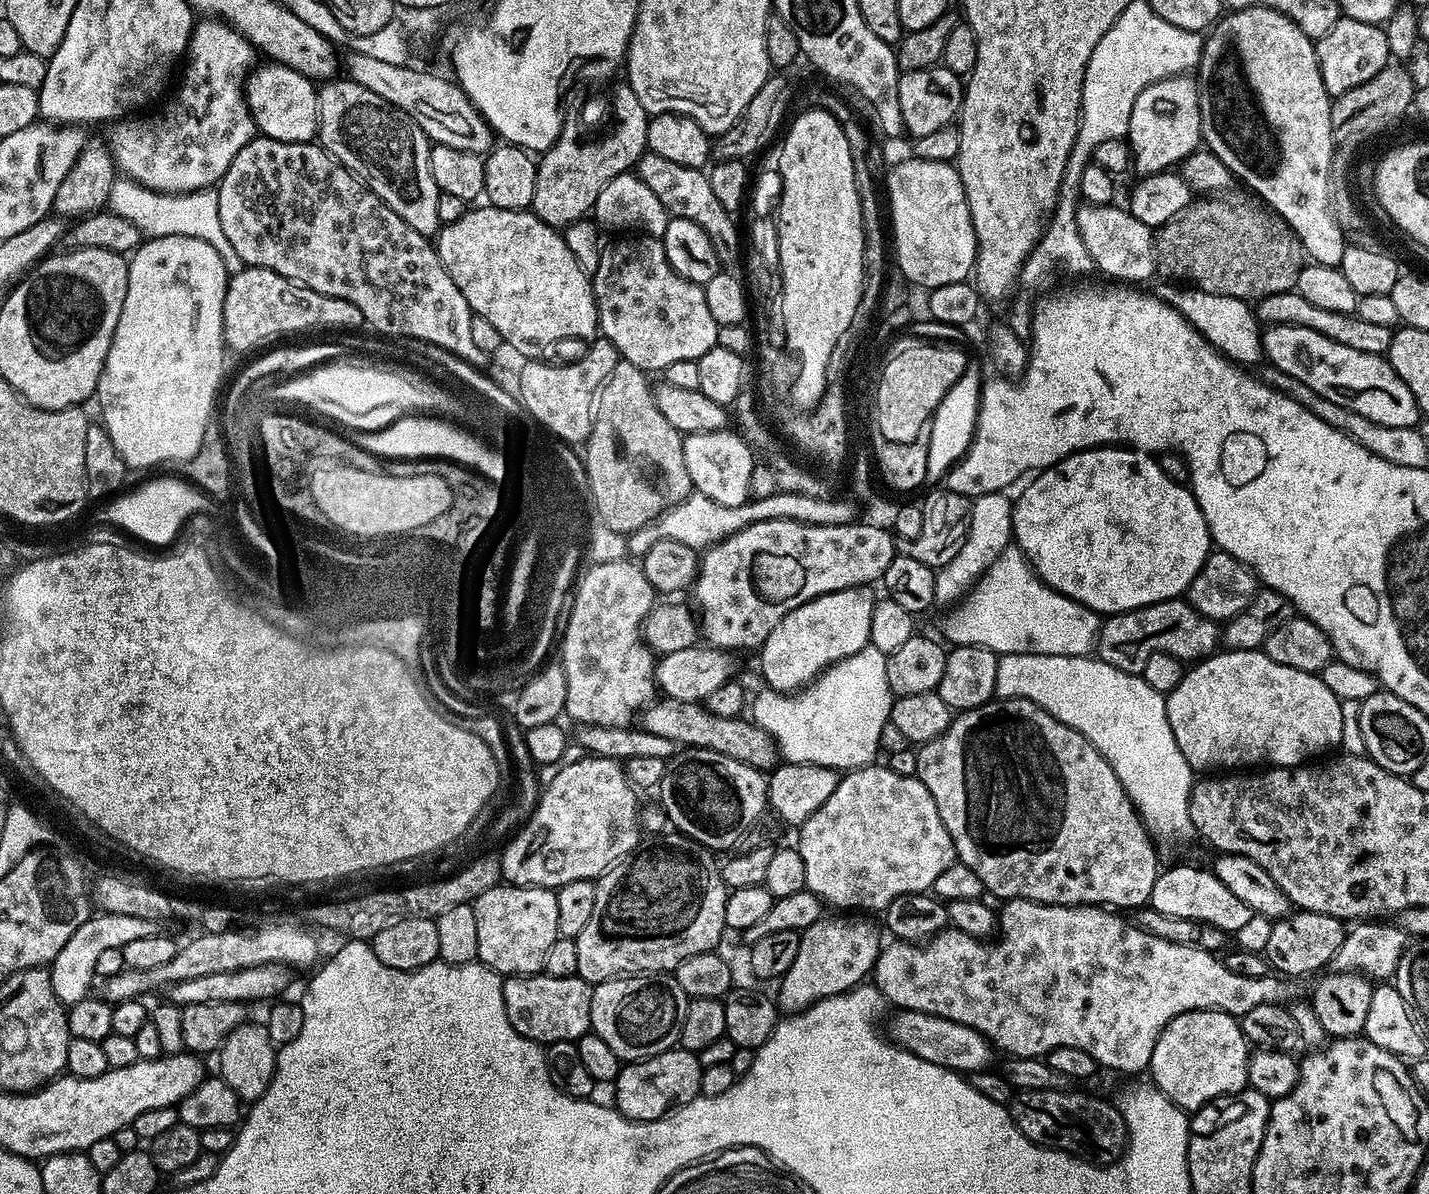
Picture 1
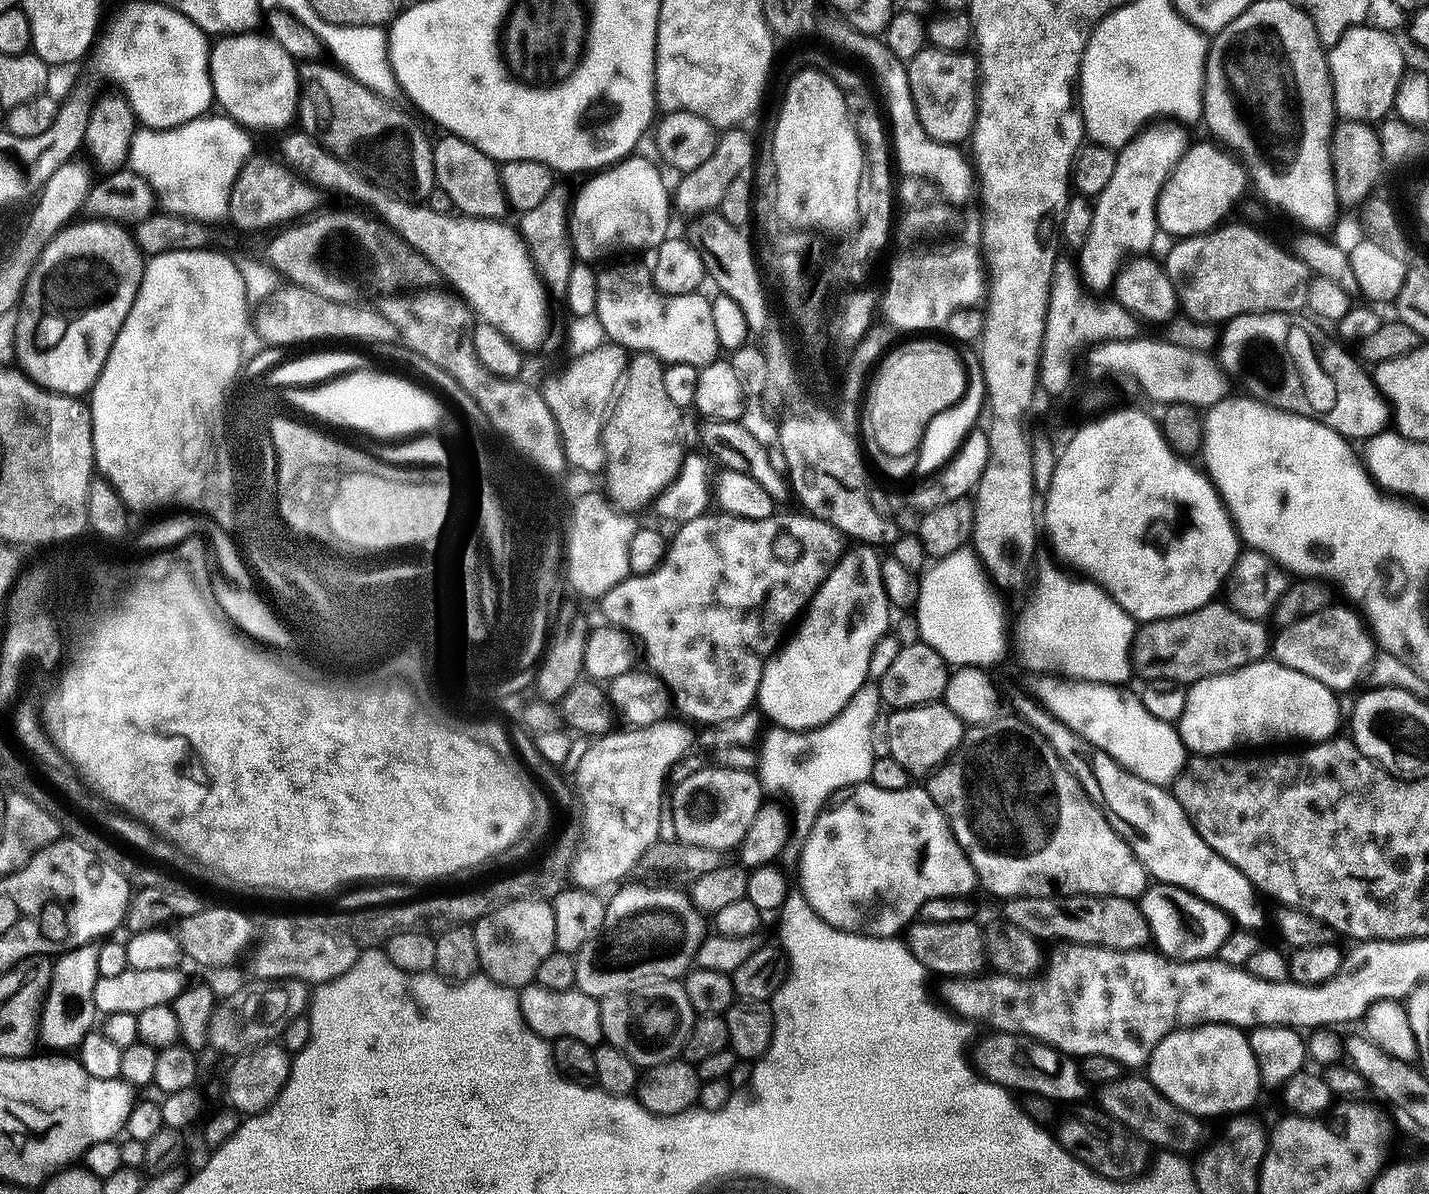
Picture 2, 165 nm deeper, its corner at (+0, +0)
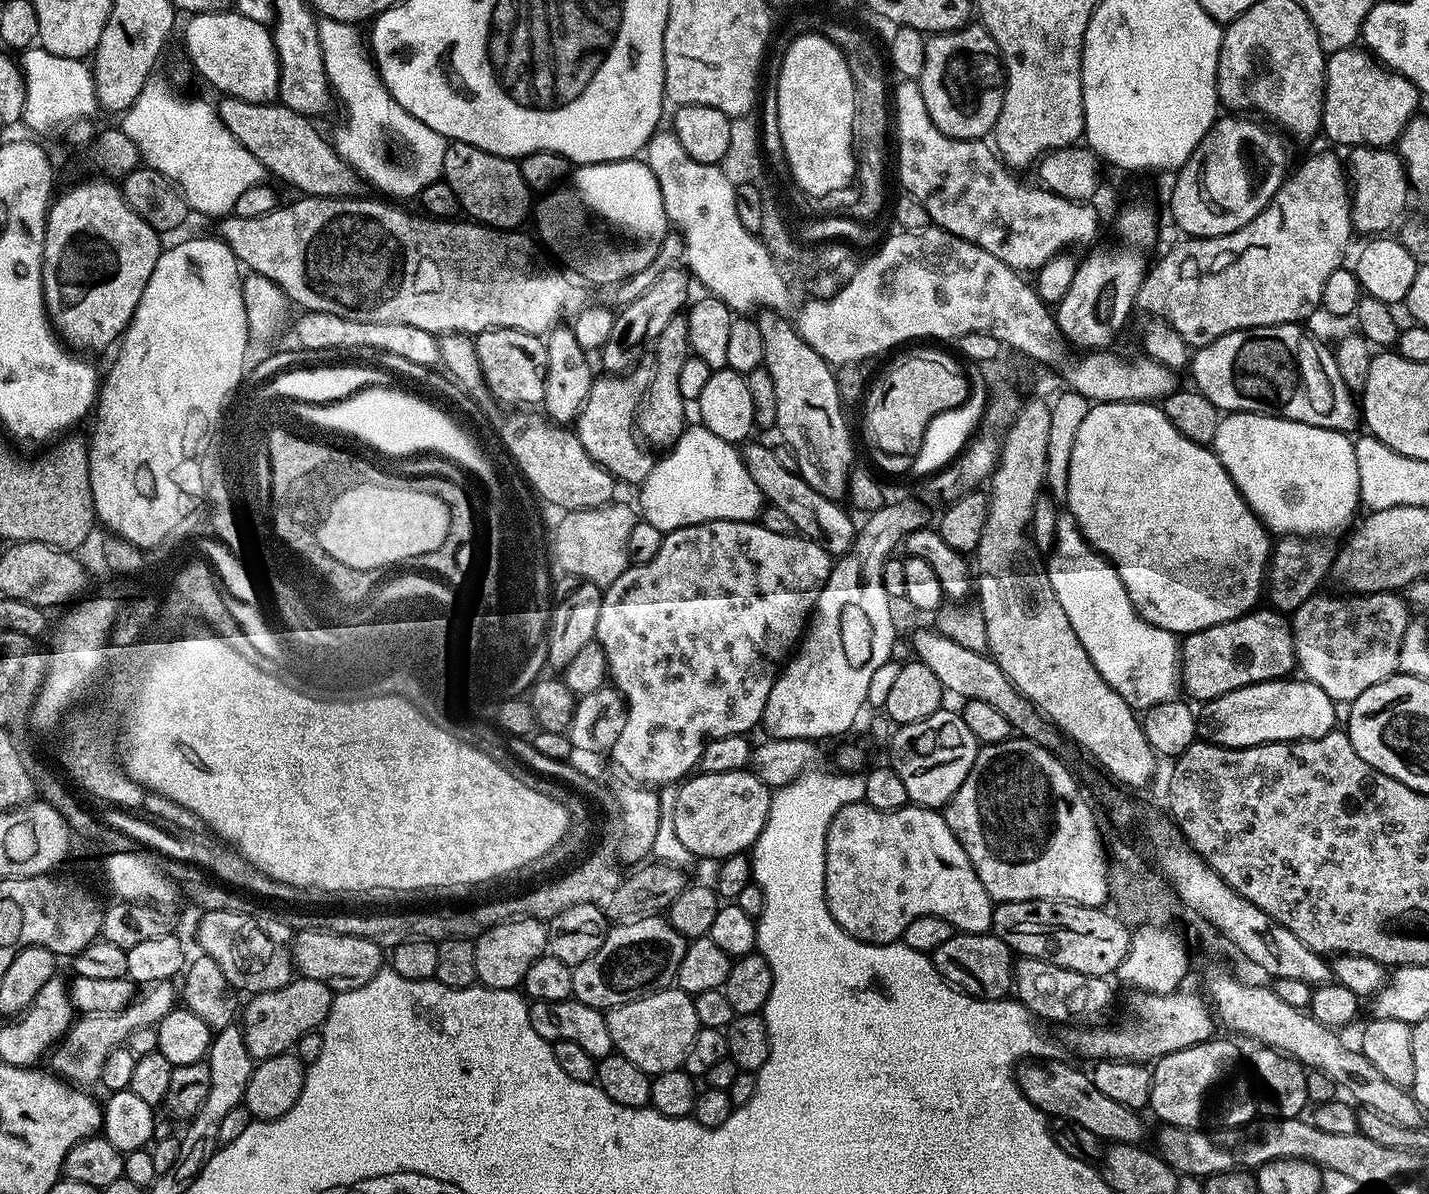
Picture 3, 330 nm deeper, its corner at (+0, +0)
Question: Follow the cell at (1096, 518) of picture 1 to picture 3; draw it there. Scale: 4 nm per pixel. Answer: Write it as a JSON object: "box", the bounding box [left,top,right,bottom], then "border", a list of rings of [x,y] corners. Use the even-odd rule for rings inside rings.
{"box":[1066,402,1273,634],"border":[[[1152,402],[1093,403],[1086,418],[1082,418],[1082,426],[1078,426],[1078,435],[1074,438],[1074,450],[1070,454],[1068,471],[1067,500],[1066,511],[1076,520],[1080,533],[1084,535],[1088,545],[1112,561],[1126,586],[1126,594],[1134,610],[1146,622],[1167,632],[1187,634],[1218,626],[1222,622],[1230,622],[1253,611],[1261,603],[1259,600],[1262,600],[1262,593],[1266,588],[1268,561],[1272,558],[1273,537],[1254,514],[1252,507],[1244,501],[1244,495],[1216,457],[1215,451],[1198,442],[1190,442],[1190,438],[1181,434],[1170,422],[1170,418],[1166,418],[1163,407]]]}

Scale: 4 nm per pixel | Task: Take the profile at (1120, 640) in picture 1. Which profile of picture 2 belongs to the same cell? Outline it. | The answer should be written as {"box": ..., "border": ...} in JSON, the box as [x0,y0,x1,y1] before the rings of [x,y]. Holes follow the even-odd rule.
{"box":[1130,602,1270,686],"border":[[[1213,602],[1193,612],[1178,614],[1170,618],[1149,620],[1141,623],[1132,637],[1130,651],[1132,666],[1133,669],[1140,671],[1141,668],[1142,671],[1149,672],[1147,674],[1149,677],[1177,680],[1182,685],[1191,686],[1207,676],[1233,672],[1235,668],[1265,659],[1270,652],[1270,632],[1268,636],[1264,626],[1259,620],[1251,620],[1238,614],[1224,602]]]}

